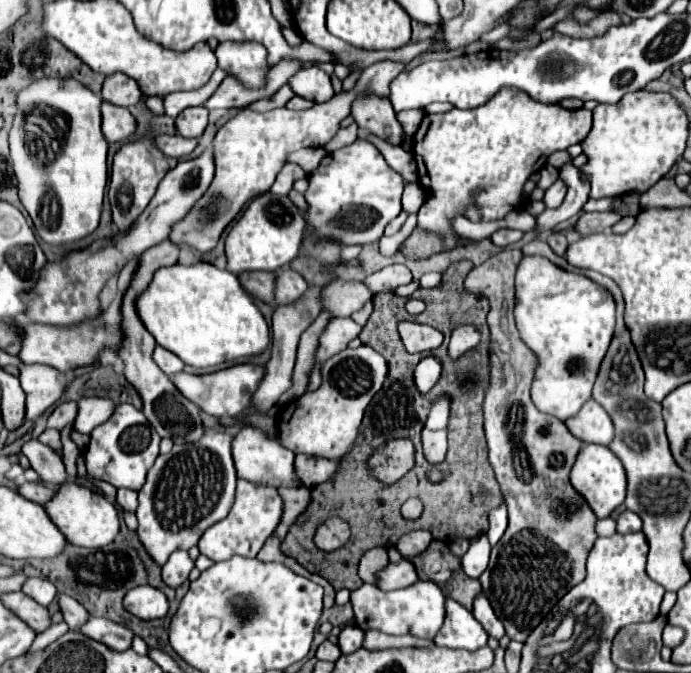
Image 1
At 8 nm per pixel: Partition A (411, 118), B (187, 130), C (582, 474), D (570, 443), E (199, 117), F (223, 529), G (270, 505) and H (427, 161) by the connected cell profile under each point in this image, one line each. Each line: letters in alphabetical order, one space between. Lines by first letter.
A
B E
C
D
F G
H

